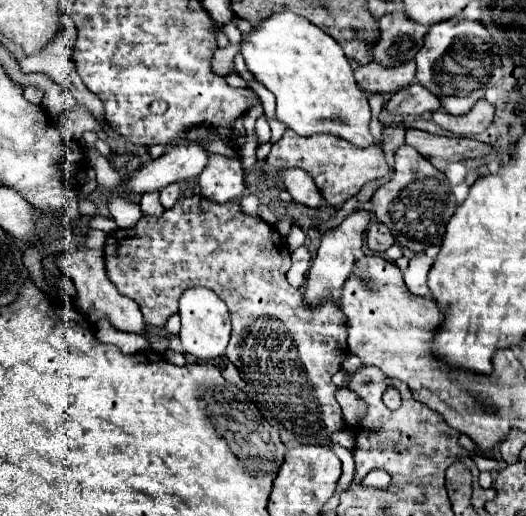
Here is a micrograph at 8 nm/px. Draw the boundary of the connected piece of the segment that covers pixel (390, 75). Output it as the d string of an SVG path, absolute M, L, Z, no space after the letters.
M368 62L364 66L358 66L354 76L362 90L370 94L390 94L412 84L414 72L416 72L414 62L394 66L394 68L382 68L376 62Z

